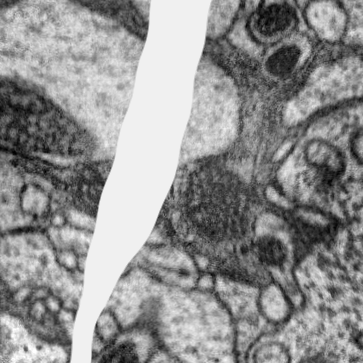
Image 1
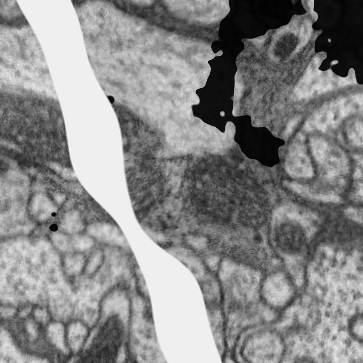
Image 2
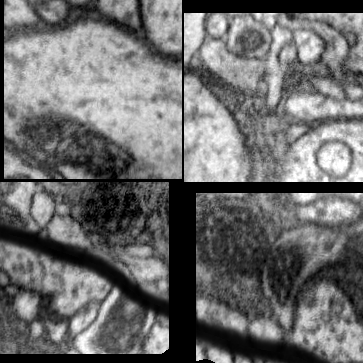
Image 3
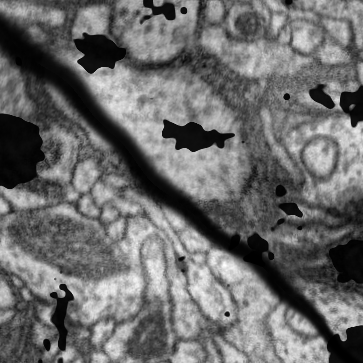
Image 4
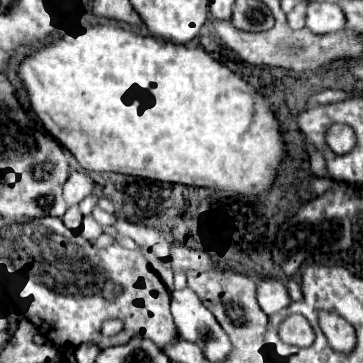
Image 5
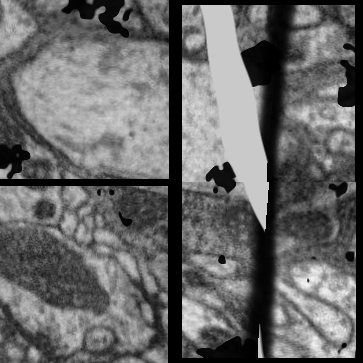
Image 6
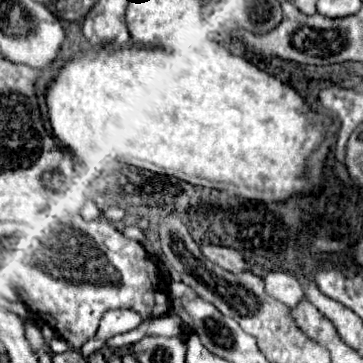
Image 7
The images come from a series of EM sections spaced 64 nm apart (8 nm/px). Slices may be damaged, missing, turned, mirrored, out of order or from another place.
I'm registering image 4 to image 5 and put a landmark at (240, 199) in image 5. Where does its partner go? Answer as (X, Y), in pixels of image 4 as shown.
(227, 215)

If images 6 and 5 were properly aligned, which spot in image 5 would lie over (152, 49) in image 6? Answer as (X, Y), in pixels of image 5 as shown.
(145, 47)

